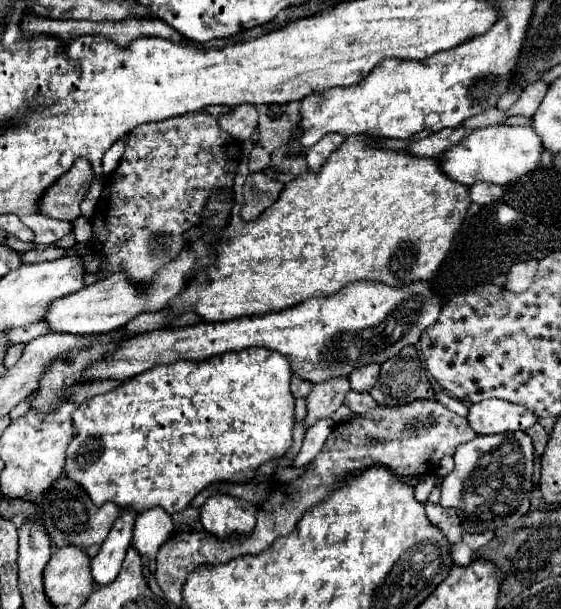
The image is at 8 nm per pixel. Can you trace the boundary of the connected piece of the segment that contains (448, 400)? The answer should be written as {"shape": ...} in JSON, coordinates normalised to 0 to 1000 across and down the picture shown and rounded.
{"shape":[[[781,644],[781,647],[777,647],[777,657],[781,657],[781,660],[791,660],[806,677],[813,677],[813,680],[820,680],[820,683],[834,683],[834,670],[831,670],[827,660],[820,660],[820,657],[791,647],[791,644]]]}

